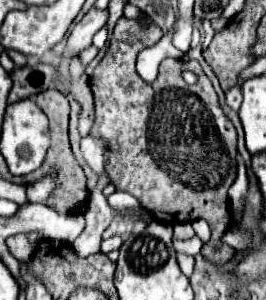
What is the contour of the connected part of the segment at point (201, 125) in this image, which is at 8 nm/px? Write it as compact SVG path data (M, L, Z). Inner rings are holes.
M121 16L121 18L117 20L115 30L113 30L111 40L109 40L109 50L105 52L103 60L95 66L93 76L91 76L91 90L93 90L93 96L95 96L95 110L97 110L97 118L95 118L95 124L93 124L91 134L93 134L93 136L101 136L101 138L105 138L105 140L109 142L109 152L107 152L107 176L109 176L111 182L117 186L117 190L123 190L123 192L133 194L133 196L141 202L141 206L143 206L147 212L153 214L155 220L157 220L157 214L177 214L177 218L179 218L181 222L193 222L193 220L197 220L197 218L207 220L209 226L211 226L211 232L213 232L213 238L209 240L209 246L211 246L211 248L213 248L213 246L221 246L221 252L217 252L217 258L215 258L215 260L217 260L217 262L223 262L223 260L229 260L229 258L231 258L231 252L233 252L229 246L223 246L219 240L221 240L221 236L225 234L227 226L231 224L231 212L229 212L229 200L227 200L229 196L227 196L227 190L229 190L229 186L235 182L235 176L237 176L237 162L235 162L235 156L237 156L237 132L235 132L231 120L225 116L223 108L219 106L219 98L217 98L217 94L215 94L215 90L213 90L213 84L209 82L209 78L203 74L201 66L199 66L195 60L193 60L191 64L185 66L183 60L167 58L167 60L161 62L161 66L159 66L159 76L157 76L157 80L155 80L153 84L147 84L145 80L139 78L139 74L135 72L135 58L137 58L137 54L139 54L145 46L157 44L157 40L159 40L161 36L163 36L163 32L161 32L161 28L159 28L157 24L153 24L153 26L149 26L149 28L141 28L141 26L137 24L137 20L129 20L129 18L125 18L125 16ZM189 66L191 66L191 70L195 70L195 72L199 74L199 82L193 84L193 86L189 86L189 84L181 78L183 68L189 68Z

